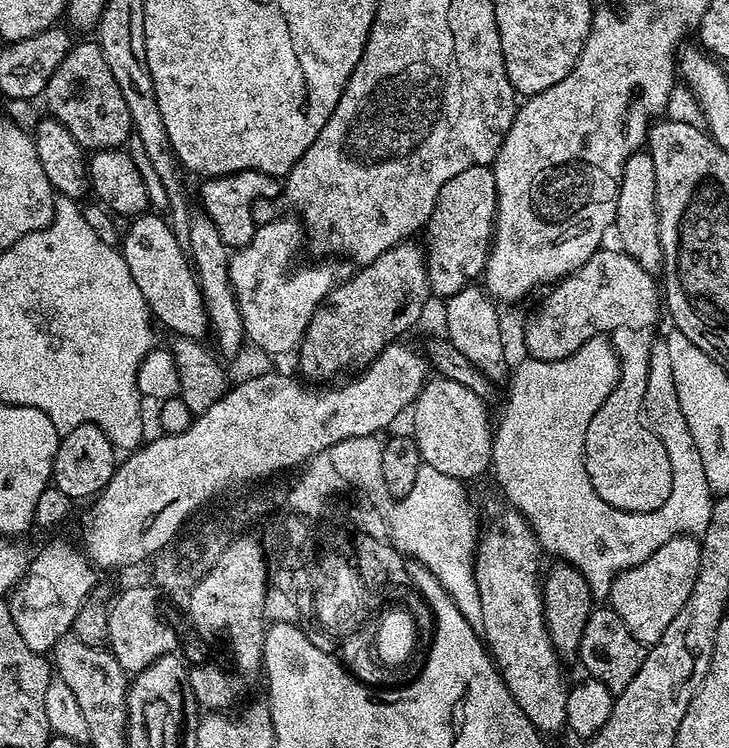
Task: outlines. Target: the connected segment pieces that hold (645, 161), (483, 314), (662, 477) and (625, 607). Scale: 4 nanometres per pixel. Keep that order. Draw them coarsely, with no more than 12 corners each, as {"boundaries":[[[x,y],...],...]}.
{"boundaries":[[[652,153],[626,160],[614,225],[642,270],[664,267]],[[480,286],[444,304],[446,339],[493,382],[510,376],[497,305]],[[654,326],[610,334],[620,377],[591,418],[585,467],[616,509],[673,490],[644,422]],[[675,536],[620,573],[610,606],[638,643],[694,590],[699,539]]]}

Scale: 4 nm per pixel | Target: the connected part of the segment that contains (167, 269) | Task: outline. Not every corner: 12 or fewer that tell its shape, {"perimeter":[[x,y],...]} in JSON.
{"perimeter":[[129,223],[124,261],[159,325],[203,339],[200,284],[169,223]]}

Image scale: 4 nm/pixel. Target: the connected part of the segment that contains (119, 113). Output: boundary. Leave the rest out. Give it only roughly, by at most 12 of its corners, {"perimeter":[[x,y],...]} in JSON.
{"perimeter":[[73,43],[47,115],[85,150],[119,148],[130,111],[99,43]]}

